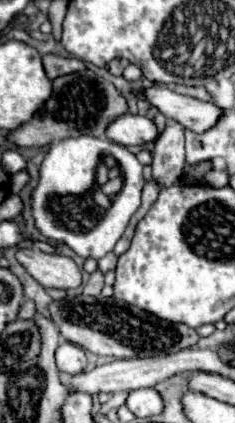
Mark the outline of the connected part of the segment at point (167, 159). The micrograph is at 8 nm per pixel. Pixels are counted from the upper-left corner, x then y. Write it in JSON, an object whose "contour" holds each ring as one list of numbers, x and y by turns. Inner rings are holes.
{"contour":[[169,122,165,132,157,140,153,148,153,164,151,176,159,184,159,188,169,188,177,184,185,166,185,138,183,126,177,122]]}

